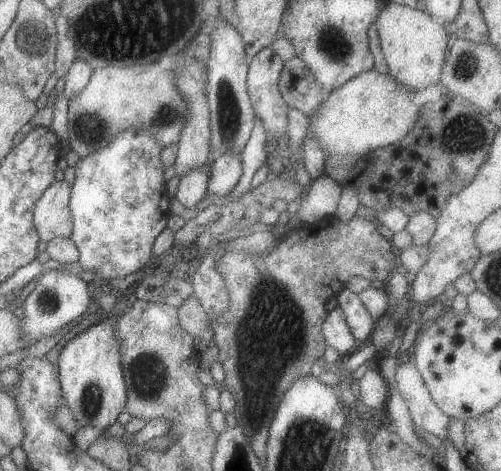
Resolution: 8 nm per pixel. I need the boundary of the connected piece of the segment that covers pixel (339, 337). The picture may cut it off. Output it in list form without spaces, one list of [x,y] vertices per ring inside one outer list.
[[[340,305],[328,312],[323,323],[322,334],[326,344],[343,355],[355,344],[356,340],[351,334],[351,328],[345,320],[345,312]]]

